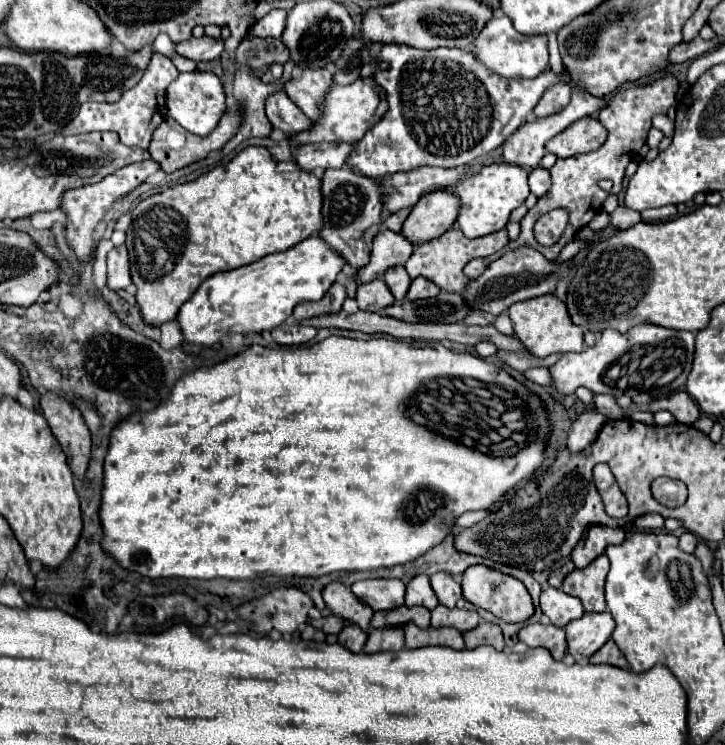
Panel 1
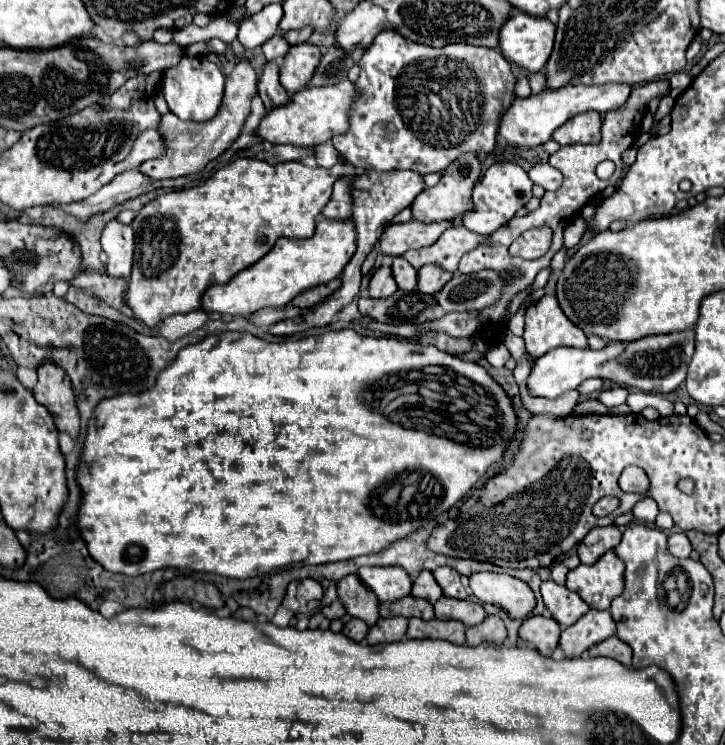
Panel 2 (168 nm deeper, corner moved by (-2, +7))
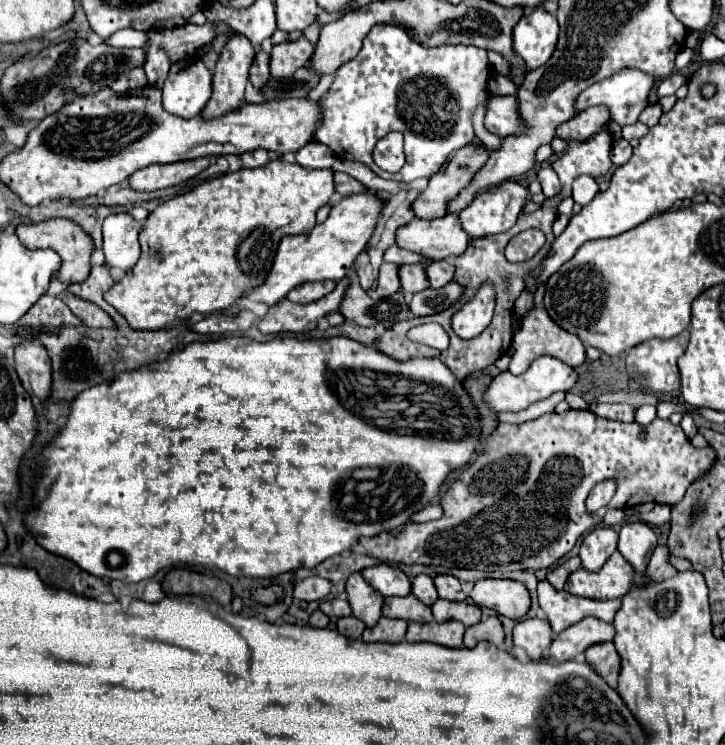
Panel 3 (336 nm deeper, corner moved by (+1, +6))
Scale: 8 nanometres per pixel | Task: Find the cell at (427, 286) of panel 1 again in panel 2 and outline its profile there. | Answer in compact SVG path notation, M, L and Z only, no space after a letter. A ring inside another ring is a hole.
M422 266L418 270L418 290L426 292L426 294L436 294L444 288L444 284L450 278L452 278L452 274L438 266Z

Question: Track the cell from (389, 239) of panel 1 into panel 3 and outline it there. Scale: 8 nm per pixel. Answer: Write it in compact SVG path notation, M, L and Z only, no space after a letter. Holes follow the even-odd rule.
M445 215L441 219L419 219L397 231L397 245L407 251L415 251L429 261L443 261L461 255L469 245L467 233L461 227L457 215Z

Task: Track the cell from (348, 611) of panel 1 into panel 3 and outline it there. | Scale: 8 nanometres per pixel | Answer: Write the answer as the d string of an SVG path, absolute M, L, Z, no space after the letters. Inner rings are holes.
M353 573L347 579L347 595L349 603L353 609L353 615L361 619L367 627L373 627L379 617L381 617L381 607L383 607L383 595L375 591L363 577L361 573Z

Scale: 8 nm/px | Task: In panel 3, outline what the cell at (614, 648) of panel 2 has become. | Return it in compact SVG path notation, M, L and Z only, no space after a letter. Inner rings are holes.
M597 643L585 651L585 661L603 677L603 681L617 689L617 675L619 675L619 653L613 643Z

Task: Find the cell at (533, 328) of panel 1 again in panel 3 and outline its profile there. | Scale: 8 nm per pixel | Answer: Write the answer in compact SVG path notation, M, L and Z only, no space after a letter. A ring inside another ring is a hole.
M535 307L527 315L521 317L521 323L519 323L517 331L513 333L513 349L515 349L515 355L511 357L511 363L509 363L509 371L513 375L521 375L541 355L557 357L571 367L579 367L585 361L585 347L579 341L579 337L563 331L555 321L551 321L551 317L547 315L547 311L543 307Z

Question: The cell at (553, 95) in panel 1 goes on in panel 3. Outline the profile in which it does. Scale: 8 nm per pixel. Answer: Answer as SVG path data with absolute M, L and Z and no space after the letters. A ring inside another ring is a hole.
M489 51L487 53L487 57L489 57L489 65L491 65L491 69L495 71L495 73L501 73L501 75L509 75L509 63L499 55L499 53L495 53L495 51Z

